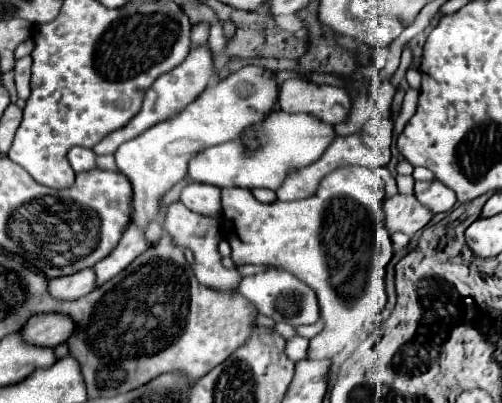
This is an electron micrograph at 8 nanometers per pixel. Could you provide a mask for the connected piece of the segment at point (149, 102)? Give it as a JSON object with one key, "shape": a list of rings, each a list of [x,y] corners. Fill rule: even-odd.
{"shape":[[[199,47],[199,49],[193,49],[187,59],[175,67],[173,71],[161,75],[153,85],[151,89],[145,93],[145,99],[143,99],[143,107],[141,111],[123,127],[123,129],[117,129],[111,133],[111,141],[113,145],[121,145],[137,135],[141,135],[143,131],[147,131],[149,127],[161,123],[161,121],[167,121],[171,117],[175,117],[179,111],[183,111],[189,103],[193,103],[205,89],[209,77],[213,75],[213,57],[211,57],[211,51],[207,47]]]}

